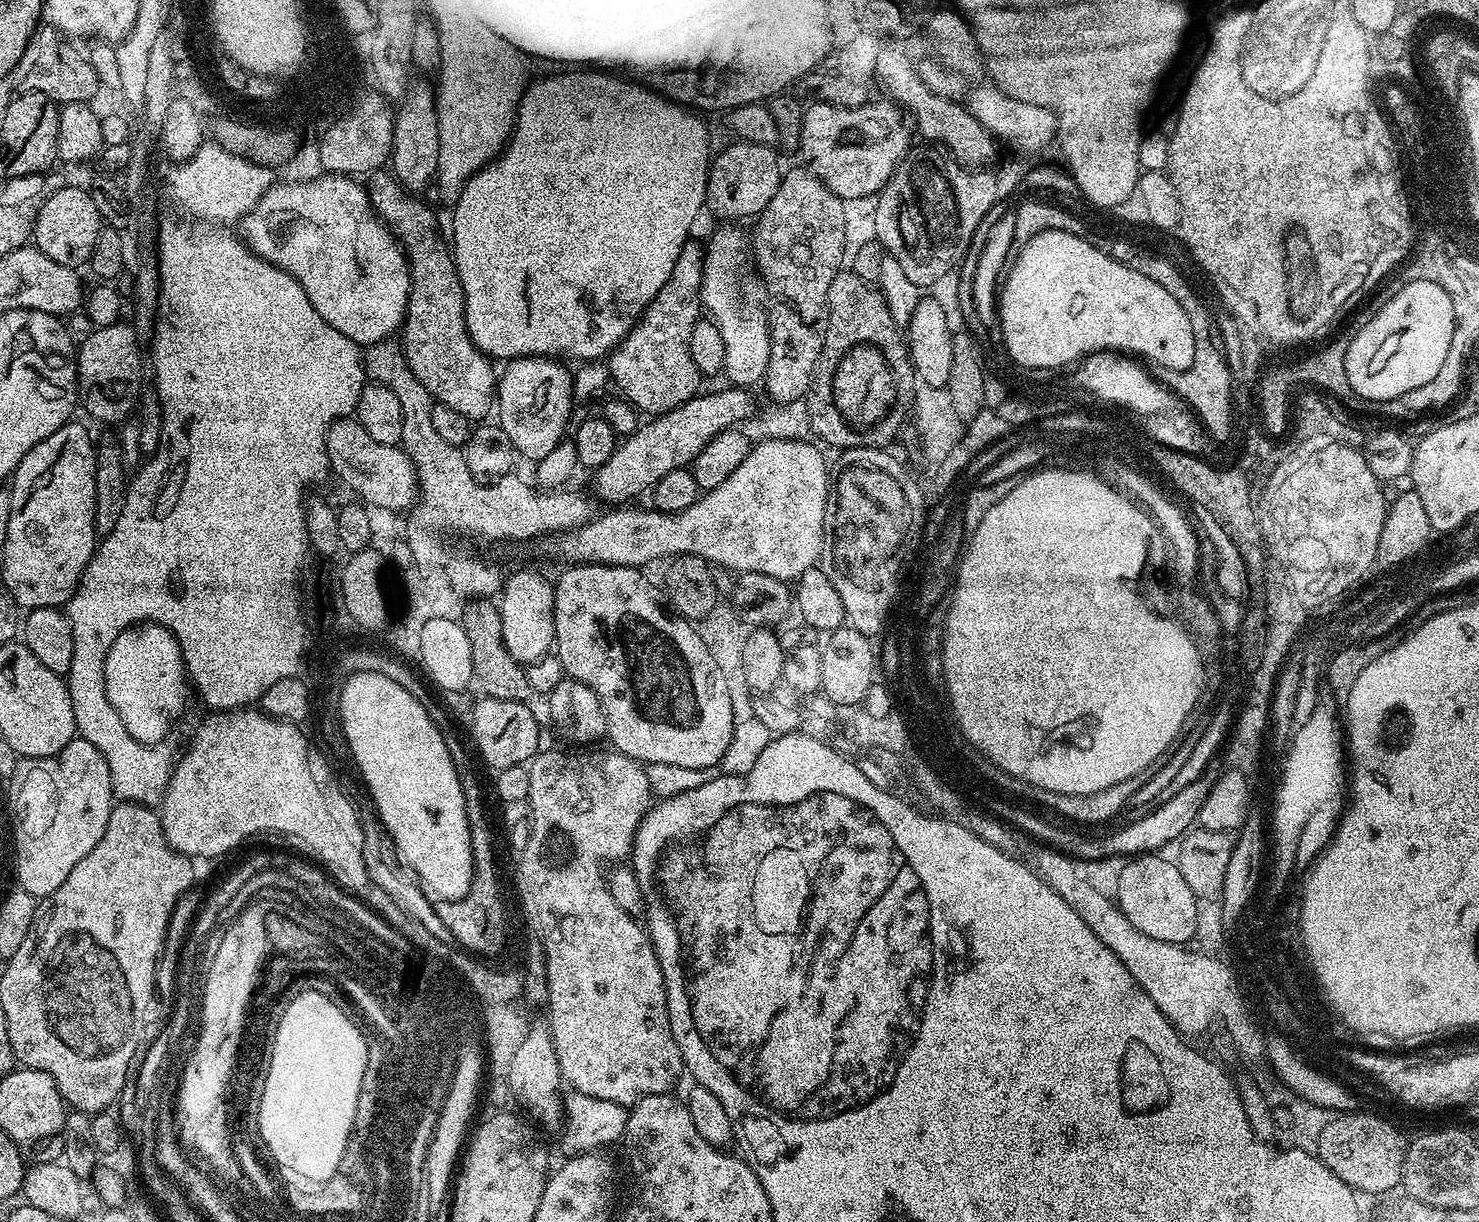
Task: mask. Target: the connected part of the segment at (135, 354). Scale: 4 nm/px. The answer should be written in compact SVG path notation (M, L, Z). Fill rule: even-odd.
M117 322L111 324L110 326L106 326L105 328L97 328L93 327L91 329L92 333L89 334L88 337L85 338L84 341L79 341L77 350L76 350L76 387L78 389L79 399L82 401L82 408L85 408L86 411L89 412L90 415L93 416L96 420L101 420L104 424L116 424L119 420L124 420L128 416L128 411L133 411L134 408L134 400L133 397L137 395L138 387L136 388L136 379L140 376L140 344L141 341L138 339L138 335L133 328L131 323L128 322Z

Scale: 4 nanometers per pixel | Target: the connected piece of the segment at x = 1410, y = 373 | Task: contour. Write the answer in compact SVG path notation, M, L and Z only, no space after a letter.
M1410 281L1401 287L1349 342L1346 375L1353 393L1366 402L1404 398L1408 391L1426 386L1441 370L1455 336L1454 302L1442 286Z

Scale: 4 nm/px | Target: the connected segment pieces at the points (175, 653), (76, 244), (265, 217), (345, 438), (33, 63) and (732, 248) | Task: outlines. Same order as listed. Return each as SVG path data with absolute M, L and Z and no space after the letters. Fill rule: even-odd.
M151 622L133 626L115 639L106 658L107 698L120 713L120 704L132 704L130 736L140 744L157 745L184 706L186 669L180 644L168 628Z
M67 186L50 195L38 211L34 244L42 254L46 254L46 258L67 268L79 269L87 265L90 254L94 250L94 238L98 238L100 227L102 221L98 209L94 207L91 191L87 187Z
M323 175L316 179L301 179L299 182L279 182L272 185L268 189L268 193L257 204L253 206L239 221L238 228L244 231L242 235L243 243L253 256L259 256L261 260L274 267L280 268L281 271L290 275L300 284L302 290L306 294L306 298L310 300L314 306L314 310L318 312L320 317L327 322L334 330L341 332L346 338L361 346L371 346L379 344L381 340L389 339L393 335L392 331L399 329L406 319L408 311L408 290L410 287L410 277L408 274L408 261L405 253L398 245L397 239L391 231L388 232L372 217L374 213L369 195L363 192L355 179L349 178L347 175Z
M355 418L336 420L330 426L326 438L326 454L329 469L352 492L361 496L365 505L387 513L398 514L415 505L418 500L416 467L399 447L379 444L362 430ZM336 471L336 472L335 472ZM364 500L365 501L364 501ZM373 504L373 505L372 505Z
M37 27L10 79L20 92L46 94L46 98L50 98L58 106L95 101L100 83L98 74L94 74L94 66L89 62L87 55L80 53L79 56L74 49L60 44L59 39L61 40L61 37L55 28Z
M718 232L708 244L708 252L703 253L704 269L700 283L700 303L707 319L722 334L722 346L726 346L723 375L728 376L729 385L751 389L751 384L759 385L768 372L770 358L770 336L768 334L768 320L765 313L748 297L748 284L744 281L744 263L749 263L750 248L746 243L746 236L740 232Z

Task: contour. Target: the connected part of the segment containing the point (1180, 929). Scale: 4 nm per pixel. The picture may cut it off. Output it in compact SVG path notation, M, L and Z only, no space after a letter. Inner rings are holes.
M1141 854L1124 865L1115 901L1142 934L1158 938L1158 942L1187 945L1198 936L1199 906L1196 895L1186 886L1179 863L1163 860L1160 854Z

